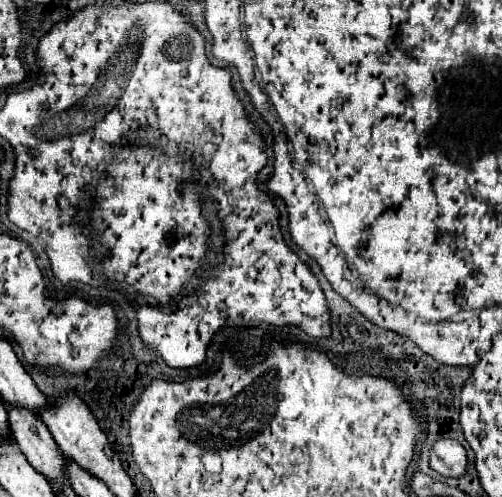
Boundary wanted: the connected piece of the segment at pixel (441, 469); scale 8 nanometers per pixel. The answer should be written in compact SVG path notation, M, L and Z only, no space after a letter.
M439 438L433 448L431 448L431 456L429 456L429 466L447 478L459 478L465 474L465 466L467 466L467 452L465 448L451 438Z

